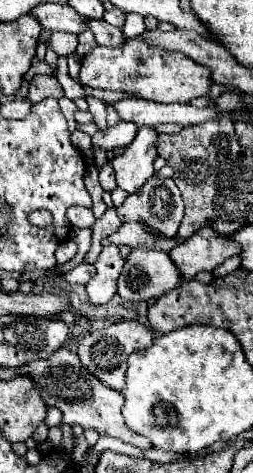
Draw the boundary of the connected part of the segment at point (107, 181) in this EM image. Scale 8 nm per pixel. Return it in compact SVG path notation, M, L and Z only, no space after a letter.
M106 163L100 169L100 185L104 191L114 191L116 189L116 177L114 177L114 169Z

